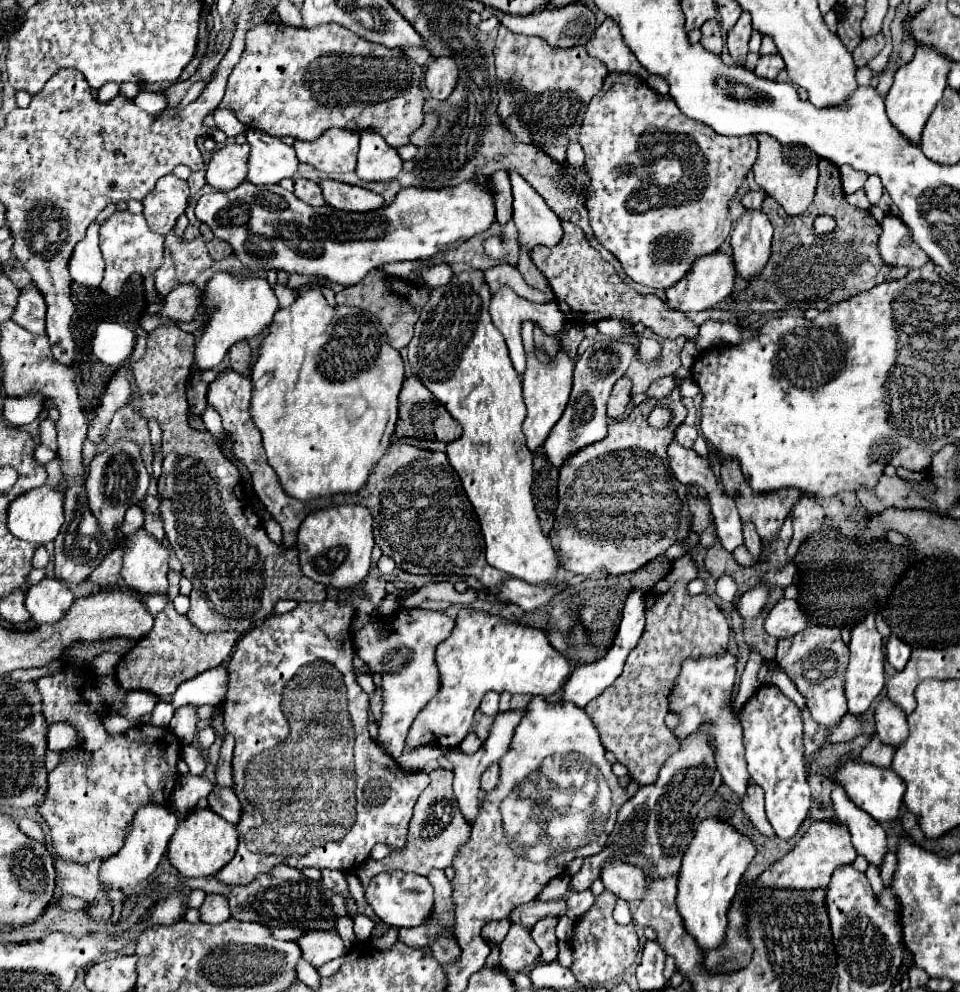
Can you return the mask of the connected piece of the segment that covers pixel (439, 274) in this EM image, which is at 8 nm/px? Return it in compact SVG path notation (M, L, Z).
M440 263L440 265L432 265L432 267L426 267L420 271L420 277L424 279L426 285L430 287L440 287L440 285L446 285L452 277L452 269L446 265L446 263Z

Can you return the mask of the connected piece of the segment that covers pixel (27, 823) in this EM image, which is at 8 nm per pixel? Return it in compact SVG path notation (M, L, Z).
M22 819L22 821L18 823L18 827L20 827L28 837L32 837L32 839L36 839L36 841L40 841L40 843L46 841L46 839L44 839L44 831L42 831L42 827L40 827L36 821L32 821L32 819Z

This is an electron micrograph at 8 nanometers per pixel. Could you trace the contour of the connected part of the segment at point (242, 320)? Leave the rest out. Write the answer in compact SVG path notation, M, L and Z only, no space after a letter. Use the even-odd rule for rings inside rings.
M216 273L204 289L204 307L218 309L212 313L200 341L196 343L194 361L200 369L214 369L232 345L260 335L272 323L272 317L278 311L278 299L266 279L238 279L230 273Z

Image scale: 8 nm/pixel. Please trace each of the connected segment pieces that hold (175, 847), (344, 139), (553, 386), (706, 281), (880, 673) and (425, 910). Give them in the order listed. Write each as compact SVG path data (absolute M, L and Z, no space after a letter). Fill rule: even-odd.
M210 809L192 811L186 819L182 819L170 839L168 859L174 869L178 869L184 877L210 877L216 875L224 865L228 865L236 853L238 833L236 827L224 821Z
M328 129L316 141L296 141L296 155L300 163L308 163L324 173L354 171L358 153L358 133L344 129Z
M524 321L522 325L522 341L524 341L524 349L526 349L526 371L522 375L522 387L524 387L524 403L528 409L528 415L524 419L524 435L526 435L526 445L530 451L536 451L544 439L548 437L550 429L556 425L556 421L562 417L568 397L570 397L570 387L572 387L572 371L574 371L574 359L570 359L566 355L564 345L560 345L554 361L550 365L540 365L540 361L534 355L534 323L532 321Z
M716 251L704 257L698 257L692 265L692 271L688 271L680 283L672 285L666 295L668 295L668 307L688 313L688 311L706 311L718 303L722 303L728 295L732 295L736 285L736 269L734 269L734 259L728 253Z
M870 613L864 621L860 621L852 629L852 641L850 641L850 661L844 675L844 693L848 701L848 713L852 715L864 715L870 707L870 703L880 695L884 687L884 643L880 633L874 625L874 613Z
M386 871L372 877L368 887L364 887L364 899L376 913L376 917L390 927L416 927L432 913L434 907L434 889L430 881L416 873L404 871Z

